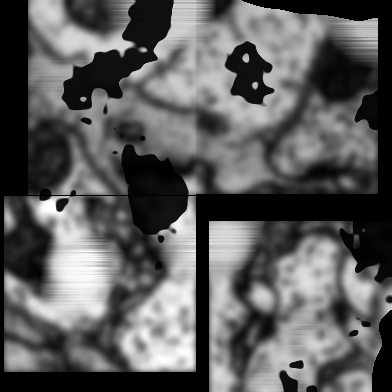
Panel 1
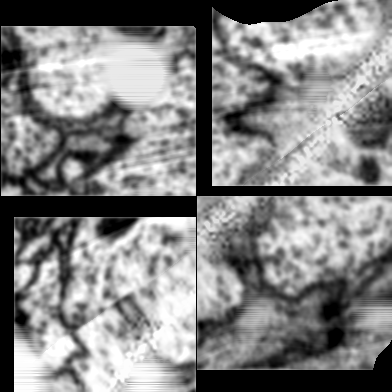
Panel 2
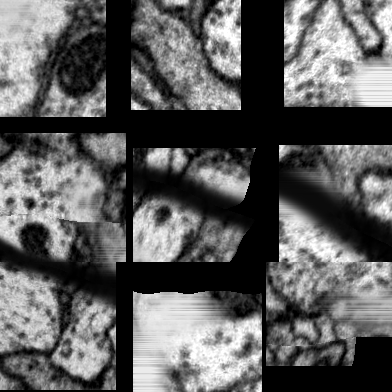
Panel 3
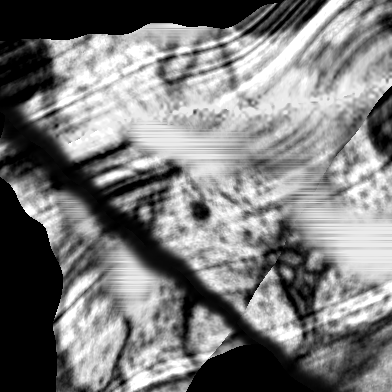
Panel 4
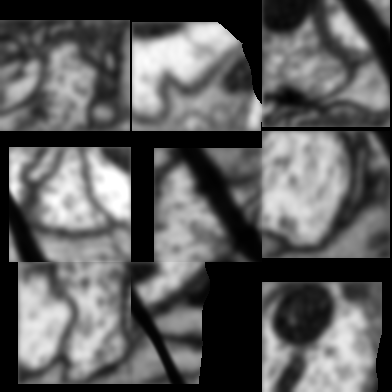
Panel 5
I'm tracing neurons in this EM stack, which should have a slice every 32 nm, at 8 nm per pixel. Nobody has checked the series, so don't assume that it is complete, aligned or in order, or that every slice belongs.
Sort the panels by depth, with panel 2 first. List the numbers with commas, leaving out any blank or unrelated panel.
2, 3, 4, 5, 1

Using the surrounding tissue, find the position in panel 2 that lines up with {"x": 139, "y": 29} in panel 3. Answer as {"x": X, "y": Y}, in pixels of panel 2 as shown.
{"x": 308, "y": 326}

